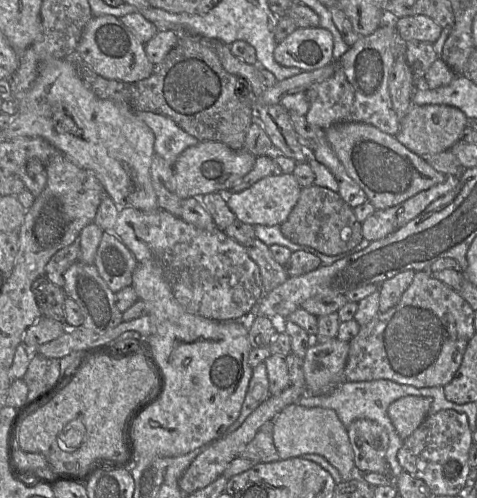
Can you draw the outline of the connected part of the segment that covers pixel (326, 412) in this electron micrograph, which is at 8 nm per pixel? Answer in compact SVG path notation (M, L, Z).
M297 403L286 406L273 420L273 442L280 460L318 454L338 470L342 481L364 474L359 473L354 464L347 428L332 409L304 407Z

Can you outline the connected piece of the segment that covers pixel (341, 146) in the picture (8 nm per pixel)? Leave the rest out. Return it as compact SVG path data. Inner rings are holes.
M362 122L338 123L324 129L327 140L343 164L349 177L365 192L368 201L376 210L398 205L417 193L444 182L446 175L436 171L427 161L401 144L395 136L377 127Z

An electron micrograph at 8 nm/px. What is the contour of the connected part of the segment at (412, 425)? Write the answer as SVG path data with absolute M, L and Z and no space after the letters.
M408 395L388 406L387 415L401 439L408 438L426 419L430 405L428 397Z

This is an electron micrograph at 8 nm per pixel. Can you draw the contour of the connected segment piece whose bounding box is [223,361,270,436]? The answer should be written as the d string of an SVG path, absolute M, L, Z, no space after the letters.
M265 361L259 363L252 371L253 374L249 381L240 415L237 420L227 428L223 436L230 434L240 427L246 418L270 396Z

